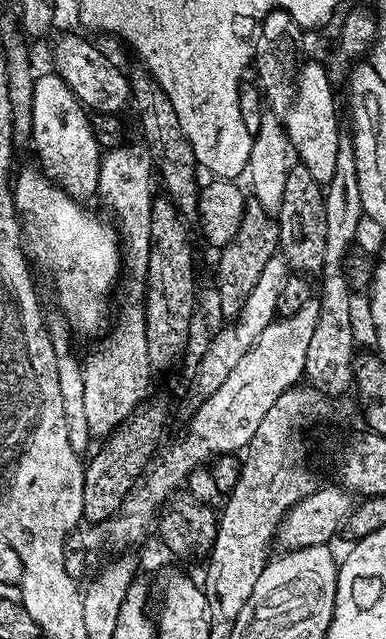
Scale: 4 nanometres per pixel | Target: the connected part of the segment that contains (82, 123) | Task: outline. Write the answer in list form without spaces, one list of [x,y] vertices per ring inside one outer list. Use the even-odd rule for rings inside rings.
[[[43,74],[37,75],[34,86],[34,110],[32,111],[32,139],[31,147],[36,147],[36,152],[40,155],[39,165],[45,176],[52,183],[64,191],[75,200],[87,201],[87,196],[95,197],[100,187],[100,161],[102,159],[102,149],[96,140],[96,135],[92,133],[92,121],[89,113],[83,104],[80,103],[72,91],[69,90],[67,82],[58,75]]]

